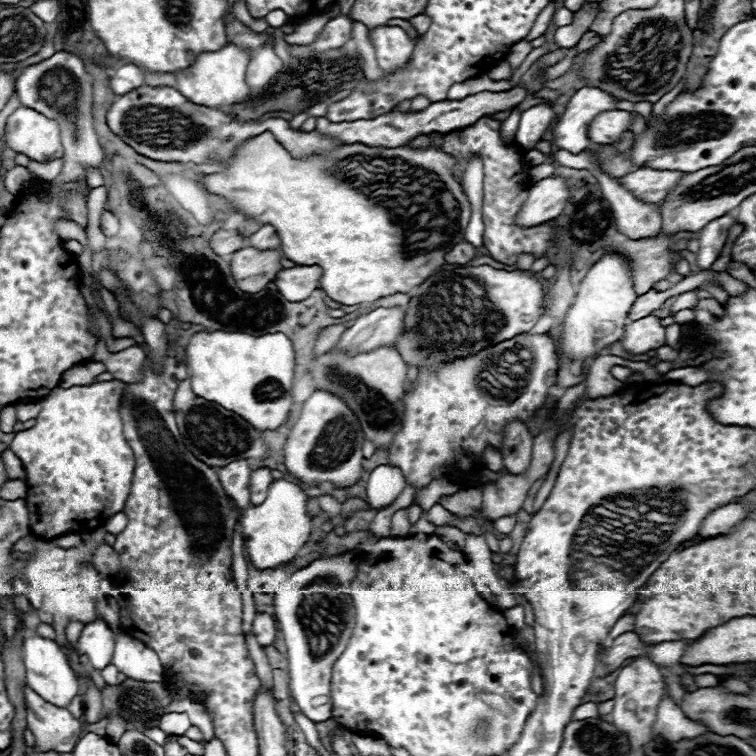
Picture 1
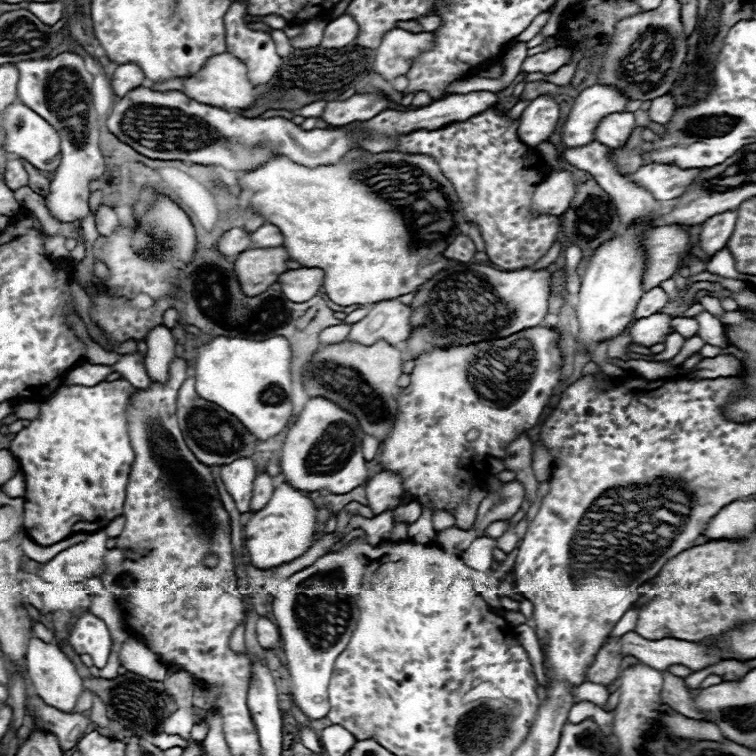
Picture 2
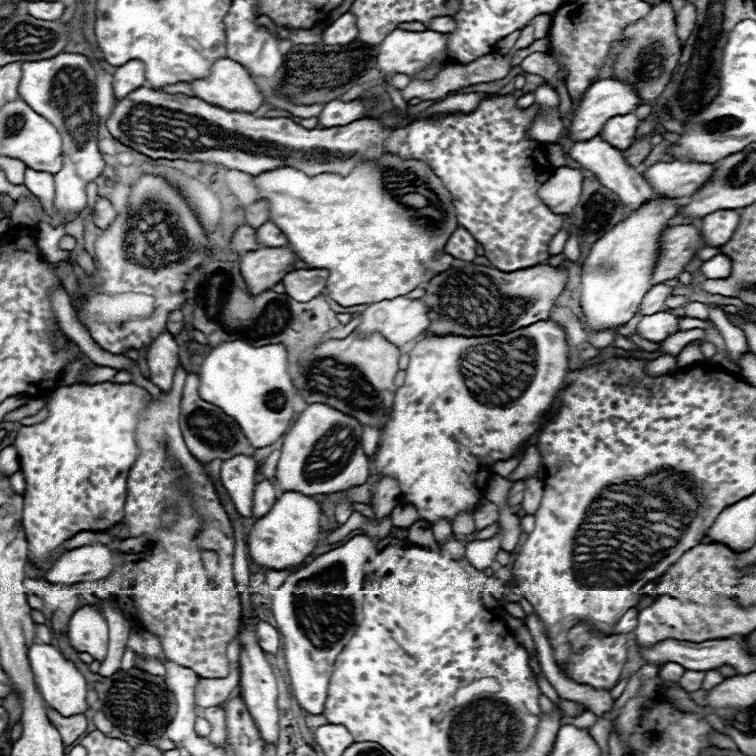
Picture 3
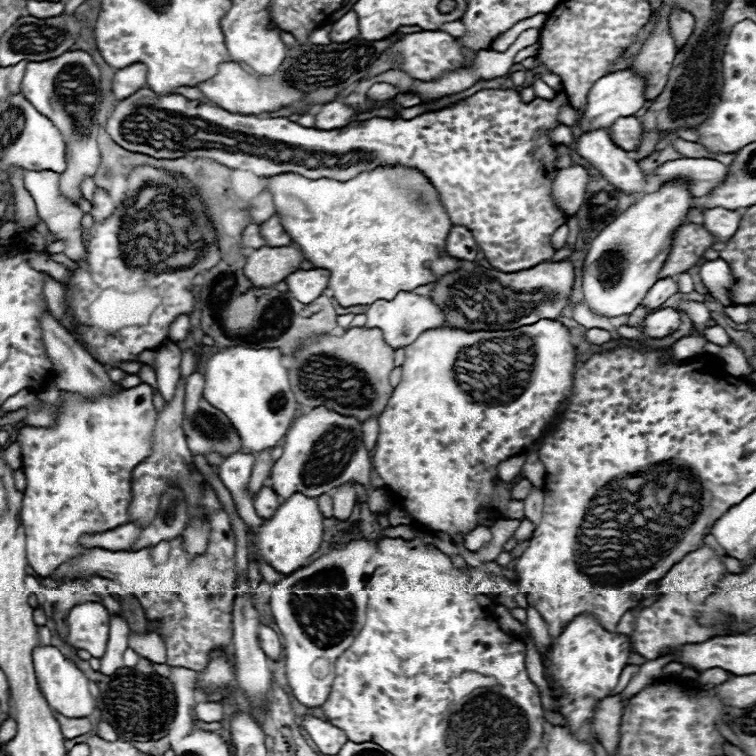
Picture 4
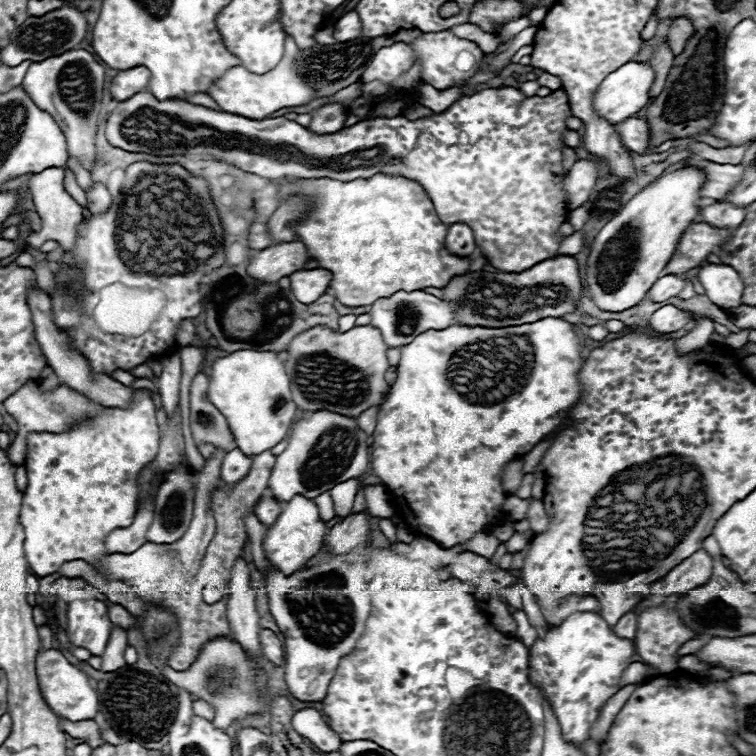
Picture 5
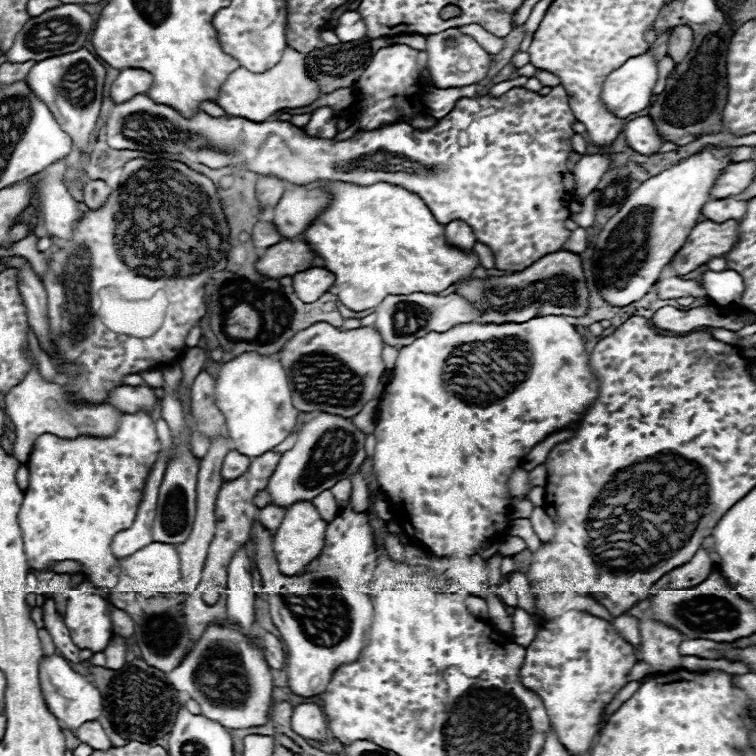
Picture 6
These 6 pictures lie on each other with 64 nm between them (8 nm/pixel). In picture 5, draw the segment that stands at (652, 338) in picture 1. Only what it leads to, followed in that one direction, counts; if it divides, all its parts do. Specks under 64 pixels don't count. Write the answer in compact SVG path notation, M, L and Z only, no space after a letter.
M662 306L660 310L656 310L650 320L648 320L648 326L652 332L658 332L658 334L668 334L668 332L676 332L680 330L686 322L694 320L694 316L690 312L684 312L676 306Z

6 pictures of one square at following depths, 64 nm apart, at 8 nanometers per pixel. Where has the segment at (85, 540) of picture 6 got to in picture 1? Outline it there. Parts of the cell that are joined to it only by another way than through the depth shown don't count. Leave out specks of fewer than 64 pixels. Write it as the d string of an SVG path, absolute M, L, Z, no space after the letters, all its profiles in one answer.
M108 380L90 386L72 386L66 390L54 388L42 400L42 412L38 414L36 424L18 432L10 442L10 450L22 460L26 472L26 506L32 534L52 540L66 532L94 530L124 508L134 476L134 454L122 434L122 420L118 414L124 386L126 384L120 380Z

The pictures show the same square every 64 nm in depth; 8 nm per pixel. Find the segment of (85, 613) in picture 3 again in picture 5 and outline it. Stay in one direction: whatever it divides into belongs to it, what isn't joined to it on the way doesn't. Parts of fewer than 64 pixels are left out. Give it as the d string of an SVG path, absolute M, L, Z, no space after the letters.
M76 600L68 604L66 616L68 640L90 650L92 656L102 656L112 628L106 604L100 600Z

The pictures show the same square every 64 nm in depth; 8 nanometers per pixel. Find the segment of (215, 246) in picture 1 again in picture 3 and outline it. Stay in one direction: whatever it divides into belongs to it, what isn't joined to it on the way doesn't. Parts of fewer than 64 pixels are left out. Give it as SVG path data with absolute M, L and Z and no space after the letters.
M240 226L240 228L234 232L232 240L230 240L230 250L236 252L236 254L242 254L242 252L260 248L260 244L256 242L254 234L256 234L254 228L250 228L250 226Z

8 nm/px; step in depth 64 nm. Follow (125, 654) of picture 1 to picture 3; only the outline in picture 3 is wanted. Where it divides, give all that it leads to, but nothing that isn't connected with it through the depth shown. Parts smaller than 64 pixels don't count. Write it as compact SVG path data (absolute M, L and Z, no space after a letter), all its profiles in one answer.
M137 655L137 661L135 667L146 671L147 673L154 676L163 677L166 669L164 664L155 658L148 658Z

